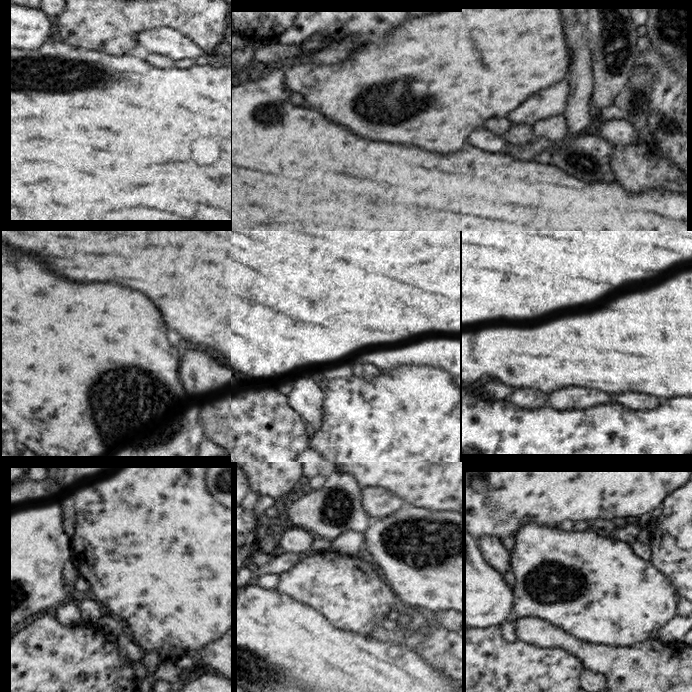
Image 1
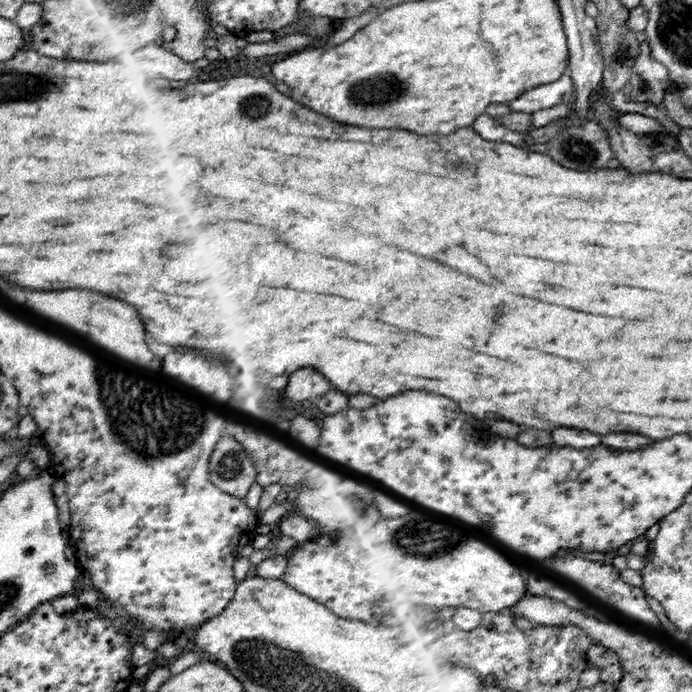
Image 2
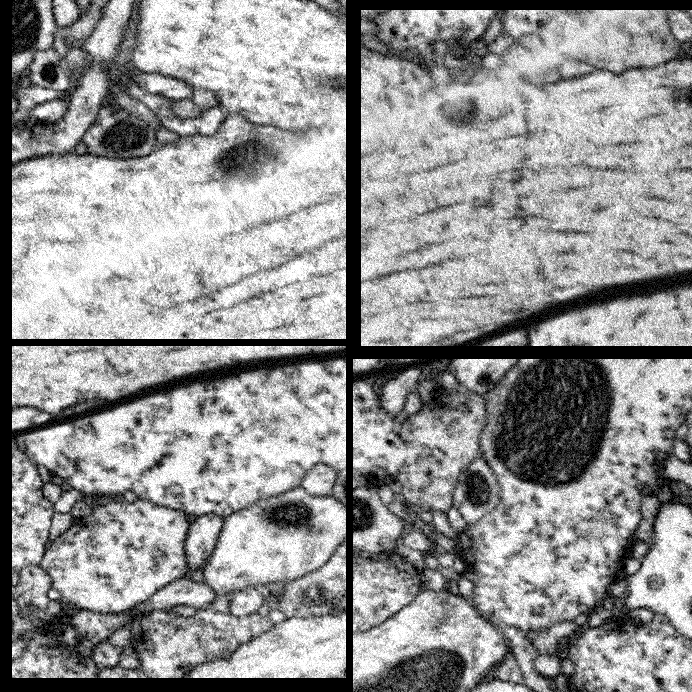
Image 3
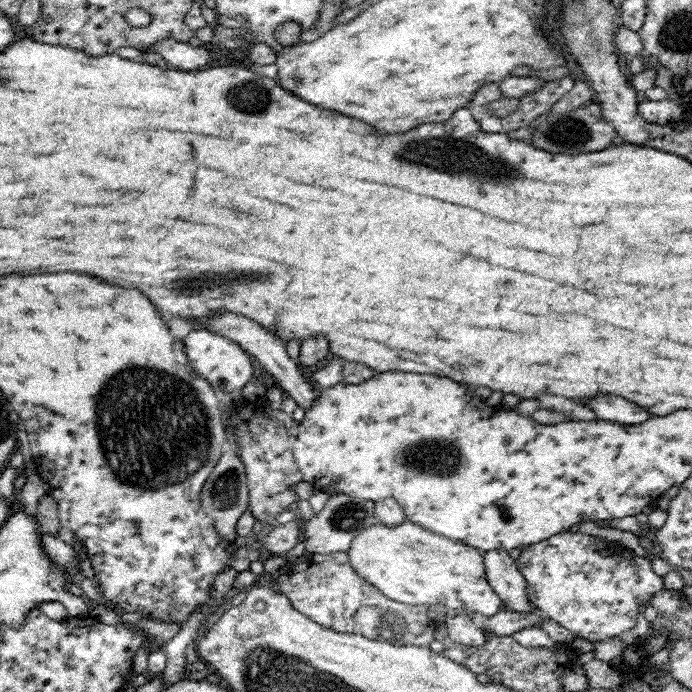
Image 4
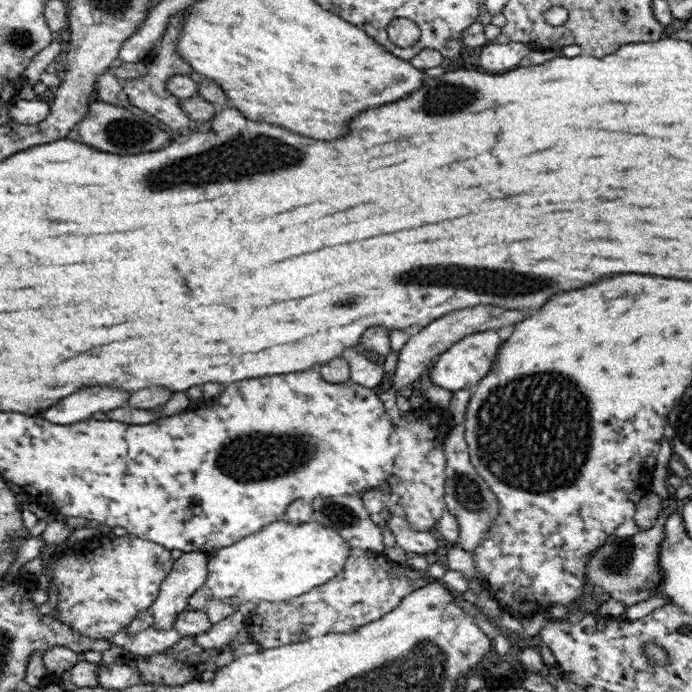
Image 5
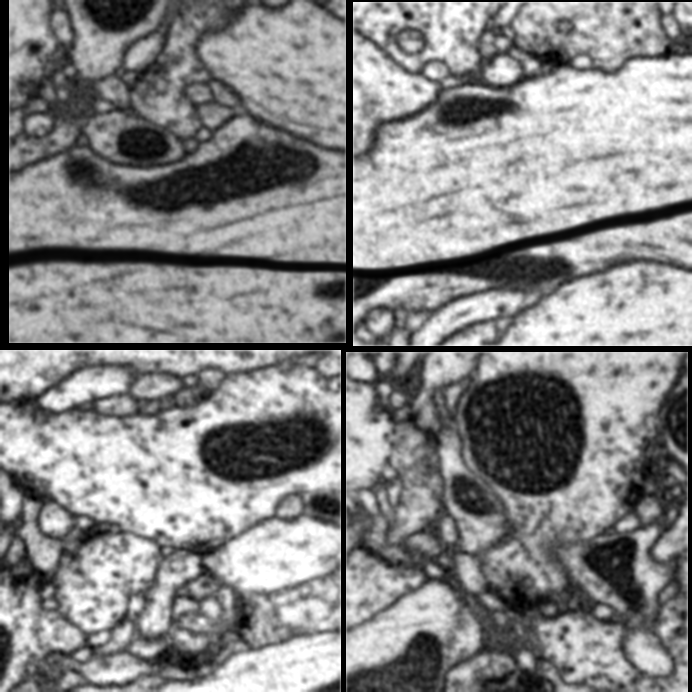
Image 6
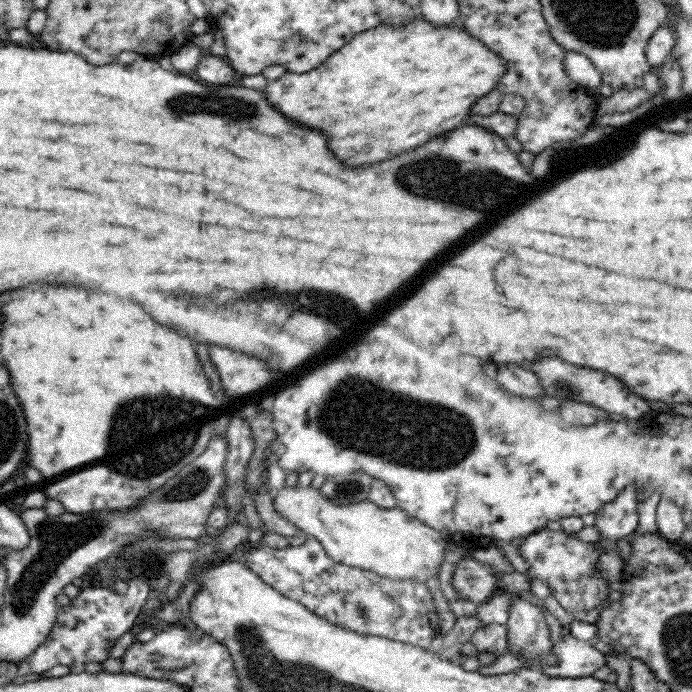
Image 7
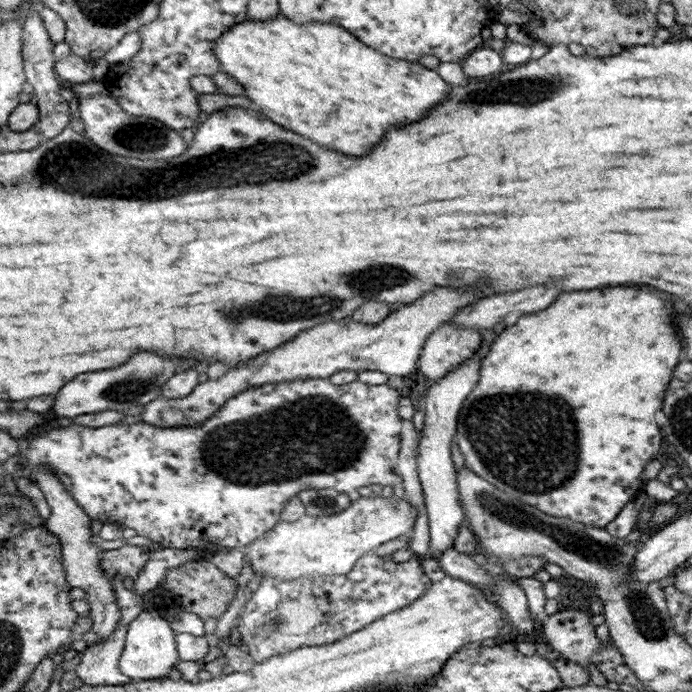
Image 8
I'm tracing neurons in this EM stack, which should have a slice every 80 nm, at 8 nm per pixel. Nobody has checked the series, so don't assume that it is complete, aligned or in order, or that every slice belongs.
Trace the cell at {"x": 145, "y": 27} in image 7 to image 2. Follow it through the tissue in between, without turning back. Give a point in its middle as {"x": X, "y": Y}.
{"x": 127, "y": 10}

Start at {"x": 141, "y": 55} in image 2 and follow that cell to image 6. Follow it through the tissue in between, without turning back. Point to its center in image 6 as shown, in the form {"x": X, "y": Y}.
{"x": 504, "y": 70}

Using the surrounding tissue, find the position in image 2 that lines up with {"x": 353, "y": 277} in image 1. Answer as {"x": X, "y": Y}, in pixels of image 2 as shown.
{"x": 348, "y": 278}

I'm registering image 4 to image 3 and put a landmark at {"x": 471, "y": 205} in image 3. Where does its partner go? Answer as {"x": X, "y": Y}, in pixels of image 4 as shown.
{"x": 243, "y": 186}

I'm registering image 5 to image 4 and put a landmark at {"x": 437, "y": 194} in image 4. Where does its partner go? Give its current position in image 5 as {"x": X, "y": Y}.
{"x": 254, "y": 194}

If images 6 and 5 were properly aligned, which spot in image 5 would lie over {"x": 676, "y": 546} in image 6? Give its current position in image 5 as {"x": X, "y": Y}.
{"x": 681, "y": 546}

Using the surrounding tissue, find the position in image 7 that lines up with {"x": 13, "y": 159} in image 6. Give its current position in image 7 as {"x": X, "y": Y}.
{"x": 680, "y": 125}

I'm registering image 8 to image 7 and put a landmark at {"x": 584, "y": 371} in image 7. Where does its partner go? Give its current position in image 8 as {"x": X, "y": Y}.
{"x": 109, "y": 377}

